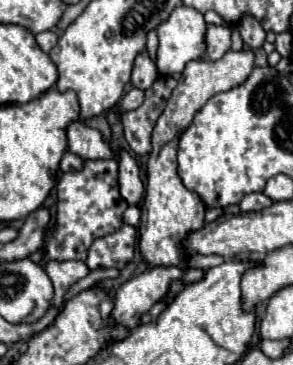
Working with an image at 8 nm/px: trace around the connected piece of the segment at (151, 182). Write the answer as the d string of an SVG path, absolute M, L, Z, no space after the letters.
M228 50L220 60L192 60L182 70L182 78L172 90L164 112L160 114L154 132L152 132L152 152L148 160L148 184L142 202L142 220L140 220L140 254L148 266L180 266L186 260L184 238L192 230L204 226L206 206L198 194L184 188L176 172L176 150L180 134L190 126L194 114L218 92L226 92L242 84L254 68L254 52Z

